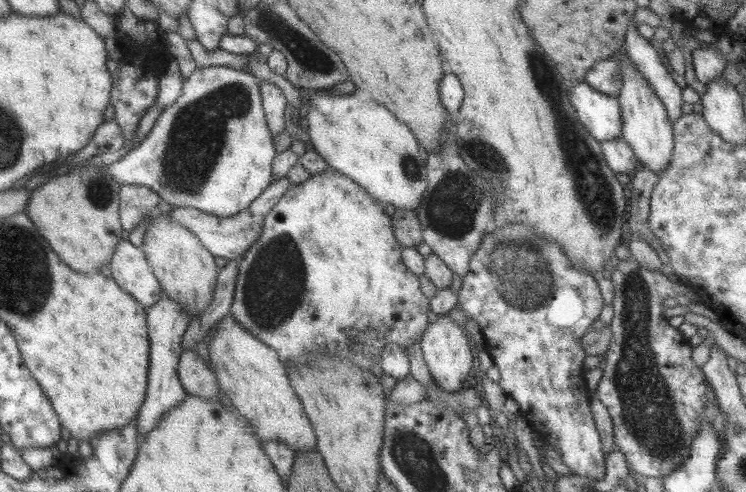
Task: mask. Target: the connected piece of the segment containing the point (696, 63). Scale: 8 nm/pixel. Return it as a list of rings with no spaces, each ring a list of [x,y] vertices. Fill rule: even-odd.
[[[700,42],[701,47],[691,52],[691,64],[694,68],[695,80],[707,84],[713,78],[722,76],[727,61],[714,50],[714,45]]]

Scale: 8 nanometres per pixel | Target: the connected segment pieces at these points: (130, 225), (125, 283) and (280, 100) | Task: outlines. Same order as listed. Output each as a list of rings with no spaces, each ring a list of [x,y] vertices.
[[[120,185],[118,215],[122,229],[131,231],[147,214],[154,214],[159,199],[159,195],[147,186]]]
[[[121,239],[115,245],[108,268],[112,280],[147,310],[162,295],[160,285],[140,247]]]
[[[263,82],[259,86],[265,122],[273,137],[284,130],[285,108],[289,106],[289,101],[275,84]]]

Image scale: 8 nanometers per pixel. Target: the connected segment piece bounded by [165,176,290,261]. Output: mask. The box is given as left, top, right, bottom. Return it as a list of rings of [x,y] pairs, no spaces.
[[[287,177],[278,179],[275,182],[270,182],[263,189],[263,192],[255,199],[249,207],[233,216],[225,218],[218,217],[212,214],[201,212],[193,207],[171,207],[171,210],[165,213],[169,219],[173,219],[175,223],[179,223],[182,227],[191,231],[199,242],[207,249],[209,254],[219,256],[226,261],[235,261],[241,258],[242,254],[249,248],[257,236],[259,236],[265,215],[273,208],[273,205],[283,196],[289,187]]]

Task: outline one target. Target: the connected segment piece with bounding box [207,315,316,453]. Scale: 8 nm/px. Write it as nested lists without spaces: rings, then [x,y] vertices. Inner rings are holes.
[[[225,315],[219,321],[219,327],[211,338],[209,338],[208,357],[215,372],[217,384],[224,398],[229,399],[231,406],[239,412],[239,416],[247,421],[253,435],[260,442],[278,440],[283,442],[294,453],[299,451],[311,451],[316,449],[316,436],[303,410],[302,404],[297,398],[287,376],[285,366],[279,362],[272,348],[256,339],[249,331],[245,331],[231,315]]]

